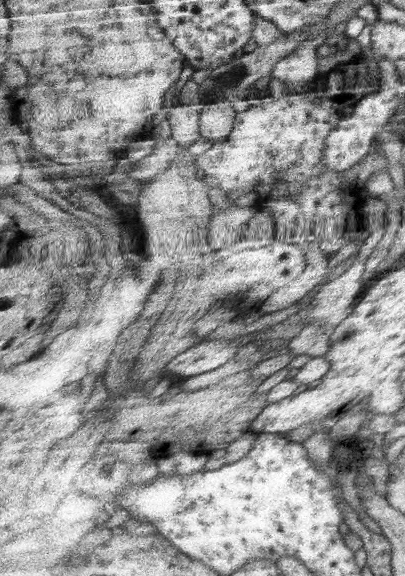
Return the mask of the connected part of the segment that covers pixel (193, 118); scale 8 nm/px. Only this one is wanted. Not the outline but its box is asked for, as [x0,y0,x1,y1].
[167,104,201,149]

